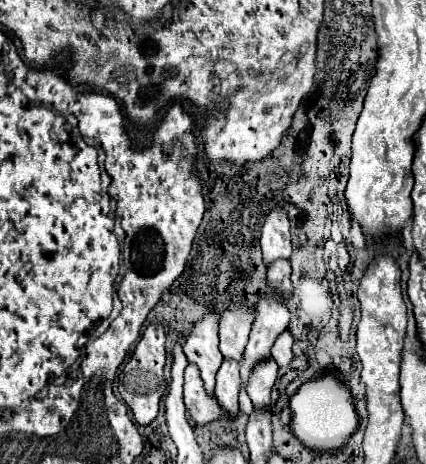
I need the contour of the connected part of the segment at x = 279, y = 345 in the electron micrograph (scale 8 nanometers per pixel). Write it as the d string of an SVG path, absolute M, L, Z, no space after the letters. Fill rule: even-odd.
M284 330L274 346L272 346L272 358L278 362L278 366L288 366L292 360L292 334L290 330Z

